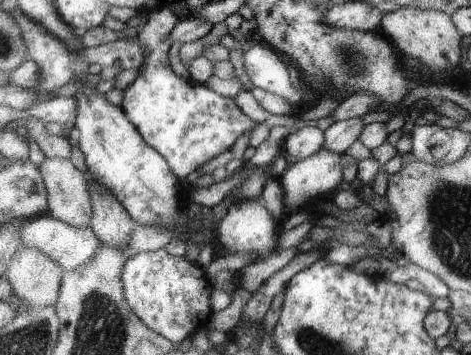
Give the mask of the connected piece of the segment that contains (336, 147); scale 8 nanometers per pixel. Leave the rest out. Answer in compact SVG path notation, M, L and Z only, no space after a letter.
M361 117L335 122L324 131L327 139L324 147L333 153L344 155L355 141L360 140L363 129L365 123L361 121Z

